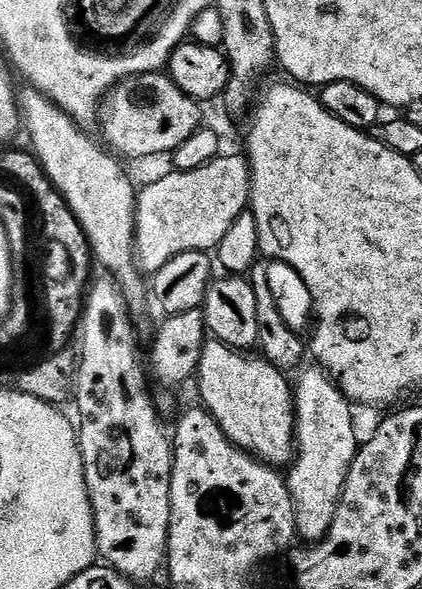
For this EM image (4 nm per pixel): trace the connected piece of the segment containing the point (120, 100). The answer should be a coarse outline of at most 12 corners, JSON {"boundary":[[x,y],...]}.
{"boundary":[[163,71],[108,89],[98,128],[117,157],[176,151],[201,105]]}

